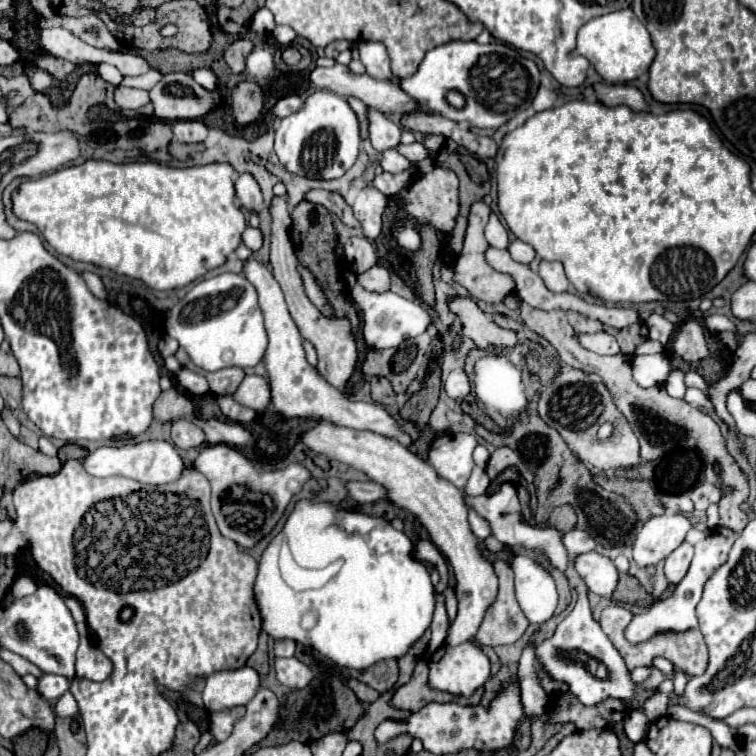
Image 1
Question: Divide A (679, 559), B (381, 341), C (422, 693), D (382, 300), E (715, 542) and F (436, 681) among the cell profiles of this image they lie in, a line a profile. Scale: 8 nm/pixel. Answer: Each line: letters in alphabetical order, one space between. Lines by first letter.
A
B D
C
E
F

